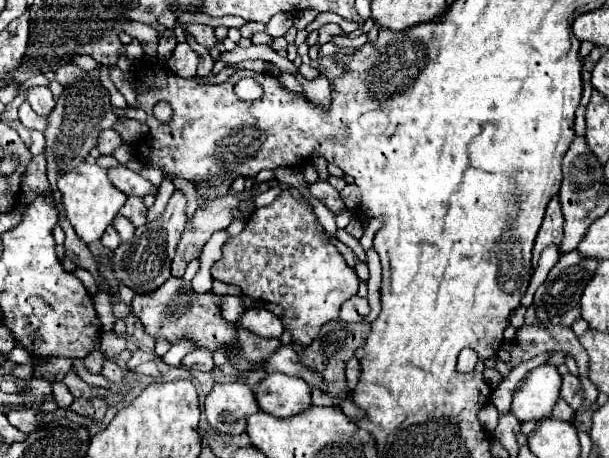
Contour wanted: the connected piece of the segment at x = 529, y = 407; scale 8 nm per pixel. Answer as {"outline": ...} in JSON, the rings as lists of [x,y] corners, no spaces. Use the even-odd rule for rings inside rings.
{"outline":[[[540,365],[528,371],[522,385],[514,391],[512,413],[520,423],[540,421],[550,417],[558,397],[560,397],[562,375],[554,365]]]}

